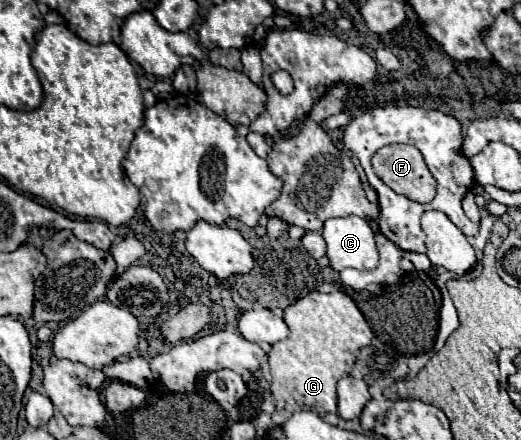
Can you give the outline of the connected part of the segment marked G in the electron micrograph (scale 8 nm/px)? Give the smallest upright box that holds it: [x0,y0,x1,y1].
[269,290,373,415]

